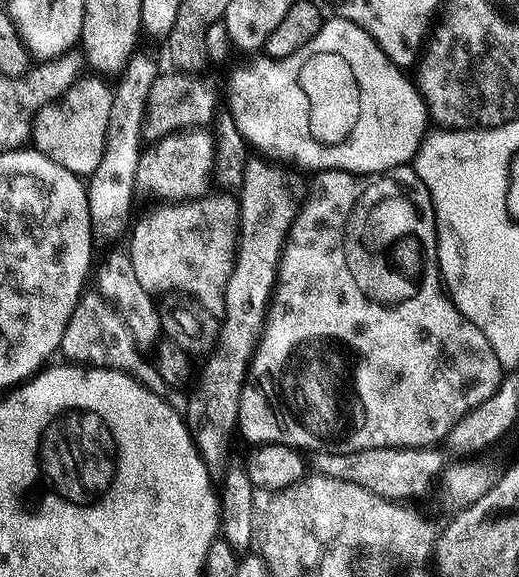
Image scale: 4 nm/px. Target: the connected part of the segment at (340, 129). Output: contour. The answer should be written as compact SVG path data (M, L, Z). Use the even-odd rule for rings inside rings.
M328 18L318 30L318 34L314 34L314 38L310 38L310 42L306 42L306 46L302 46L302 50L298 50L281 60L273 60L267 54L260 54L257 60L242 65L228 80L228 104L226 104L226 108L227 111L231 112L238 130L244 135L244 143L255 151L257 148L261 152L257 152L261 157L267 158L277 165L293 164L296 168L309 168L309 173L312 174L327 172L330 168L337 168L340 172L355 172L357 174L389 172L391 168L408 166L415 161L416 152L420 149L420 144L430 128L430 117L424 100L420 97L420 91L409 77L408 80L404 77L404 72L405 69L394 63L376 45L376 40L370 38L370 34L366 34L366 30L362 30L349 20Z

